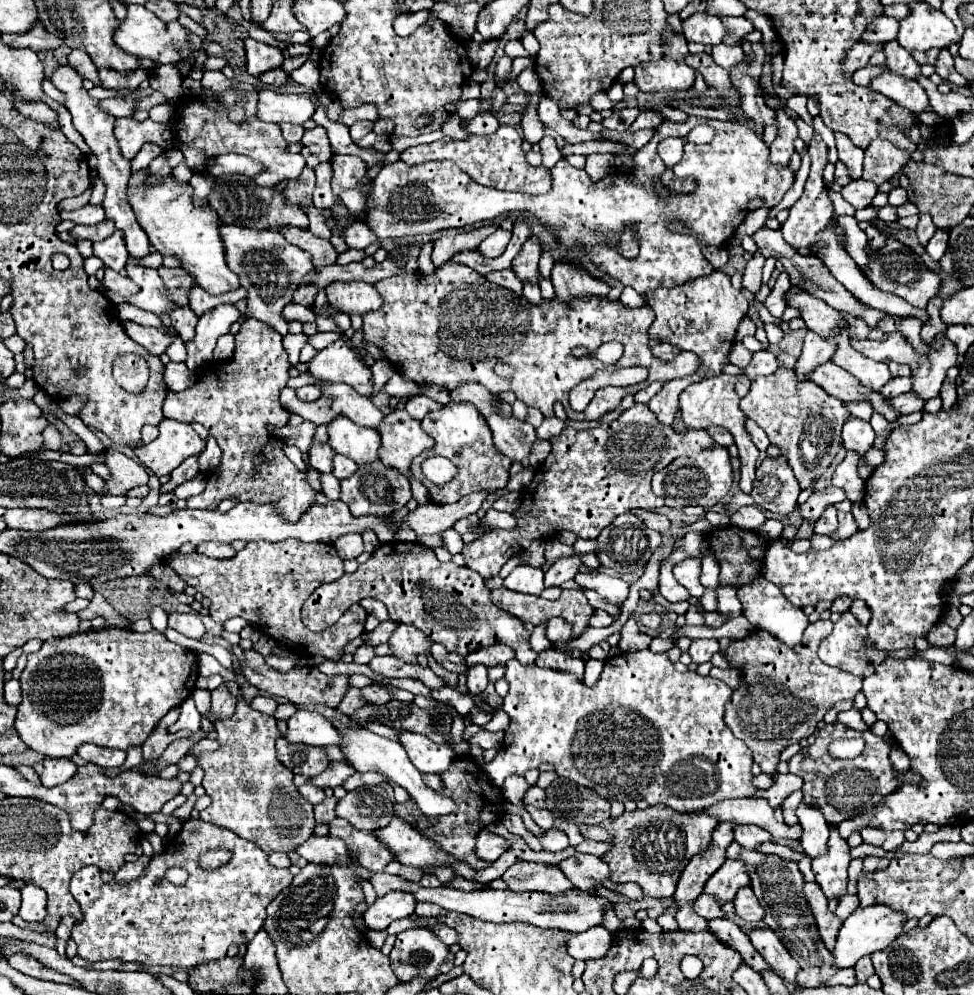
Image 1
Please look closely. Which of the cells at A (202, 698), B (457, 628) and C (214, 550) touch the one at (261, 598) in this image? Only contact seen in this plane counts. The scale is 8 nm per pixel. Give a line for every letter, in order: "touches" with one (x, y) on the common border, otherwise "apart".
A: apart
B: touches (331, 624)
C: touches (214, 557)

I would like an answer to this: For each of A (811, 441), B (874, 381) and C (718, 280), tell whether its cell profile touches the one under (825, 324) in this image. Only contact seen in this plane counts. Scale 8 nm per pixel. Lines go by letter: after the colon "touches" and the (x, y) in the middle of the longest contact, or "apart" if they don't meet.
A: apart
B: touches (836, 333)
C: apart

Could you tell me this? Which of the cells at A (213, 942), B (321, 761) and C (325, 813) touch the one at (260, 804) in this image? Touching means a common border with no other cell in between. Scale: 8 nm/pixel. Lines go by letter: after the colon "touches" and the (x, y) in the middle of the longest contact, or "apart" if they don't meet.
A: touches (235, 834)
B: touches (278, 759)
C: touches (313, 815)

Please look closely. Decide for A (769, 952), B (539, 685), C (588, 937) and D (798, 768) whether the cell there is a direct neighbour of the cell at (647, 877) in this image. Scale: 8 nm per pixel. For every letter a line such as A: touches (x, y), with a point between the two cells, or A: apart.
A: apart
B: touches (681, 812)
C: apart
D: apart

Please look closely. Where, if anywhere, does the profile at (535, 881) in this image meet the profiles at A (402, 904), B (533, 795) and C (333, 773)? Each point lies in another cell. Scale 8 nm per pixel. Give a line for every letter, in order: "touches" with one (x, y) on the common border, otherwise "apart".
A: apart
B: apart
C: apart

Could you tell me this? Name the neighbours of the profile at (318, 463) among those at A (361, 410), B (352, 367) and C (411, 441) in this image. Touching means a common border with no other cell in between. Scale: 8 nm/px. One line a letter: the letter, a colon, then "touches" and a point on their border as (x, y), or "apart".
A: apart
B: apart
C: apart

